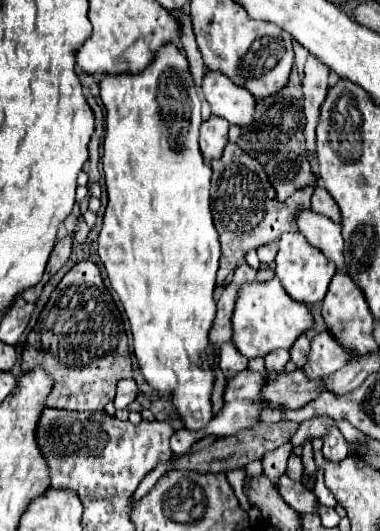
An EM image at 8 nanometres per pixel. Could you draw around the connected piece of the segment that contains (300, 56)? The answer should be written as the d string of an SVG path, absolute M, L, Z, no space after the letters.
M293 40L292 45L293 45L293 50L295 54L295 61L294 61L293 67L294 69L297 70L300 77L300 81L302 82L304 77L304 66L305 66L307 57L309 55L309 52L305 48L303 48L301 45L299 45L299 43L297 43L297 41L295 40Z

